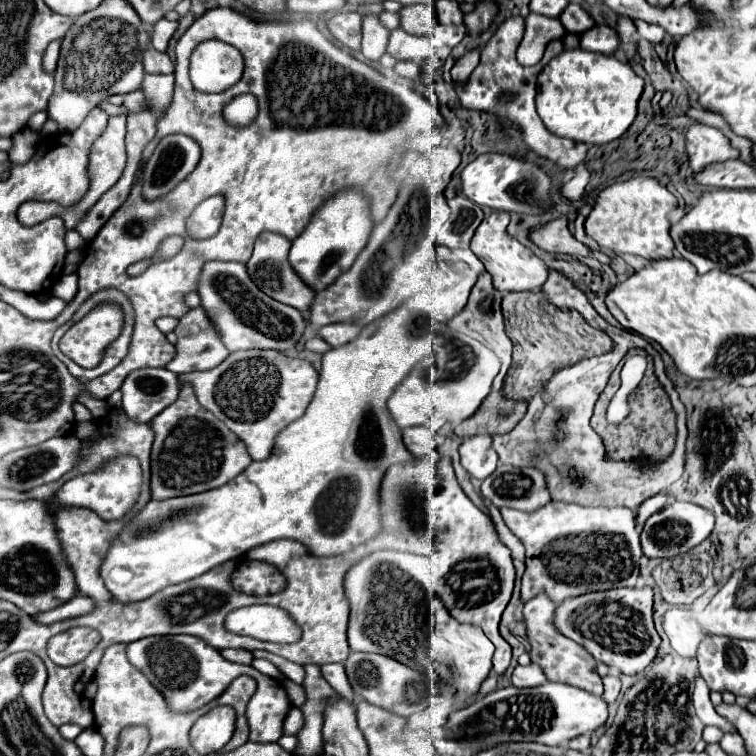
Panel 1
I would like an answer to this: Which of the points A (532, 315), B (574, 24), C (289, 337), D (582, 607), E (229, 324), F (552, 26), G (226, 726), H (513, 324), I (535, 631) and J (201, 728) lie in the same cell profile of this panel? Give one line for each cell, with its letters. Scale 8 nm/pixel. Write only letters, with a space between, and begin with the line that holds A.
A H
B
C E
D
F
G J
I

